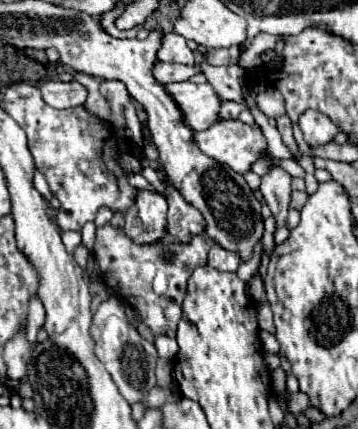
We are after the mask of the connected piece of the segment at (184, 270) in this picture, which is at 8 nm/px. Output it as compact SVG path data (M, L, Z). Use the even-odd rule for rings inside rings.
M107 223L97 229L93 255L99 261L103 279L113 295L135 307L155 335L175 337L177 321L181 319L181 301L187 291L187 279L193 269L207 265L209 249L209 243L201 235L193 235L189 243L171 243L161 239L139 245L133 243L123 229Z

